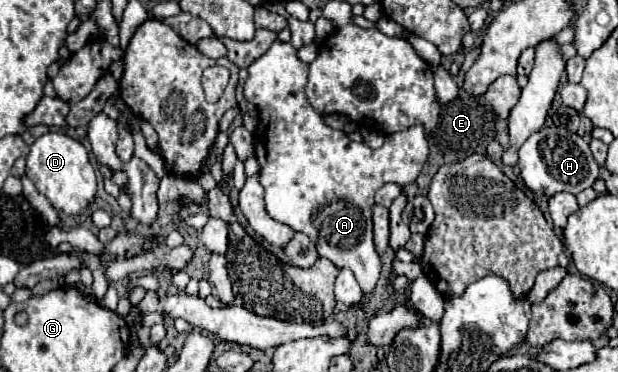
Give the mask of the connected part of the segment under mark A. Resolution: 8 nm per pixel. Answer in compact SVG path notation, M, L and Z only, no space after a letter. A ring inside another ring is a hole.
M274 41L272 47L248 67L248 79L244 83L244 97L258 107L258 129L254 133L256 159L260 163L260 183L266 189L266 211L272 219L286 223L294 231L306 233L318 249L320 257L330 259L336 267L348 267L356 275L362 293L370 295L380 277L380 257L372 241L372 203L374 193L386 183L408 185L412 183L422 165L428 159L428 141L424 129L414 125L412 129L386 135L380 149L370 149L364 143L350 141L342 131L330 129L322 115L308 105L304 85L308 81L308 65L296 57L296 49L290 43Z

